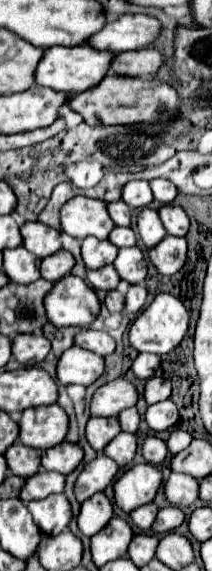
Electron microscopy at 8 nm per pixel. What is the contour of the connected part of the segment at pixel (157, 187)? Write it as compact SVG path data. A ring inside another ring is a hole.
M164 178L150 180L150 188L152 188L152 194L154 194L154 200L158 200L160 204L170 204L178 194L176 186L170 180L164 180Z

